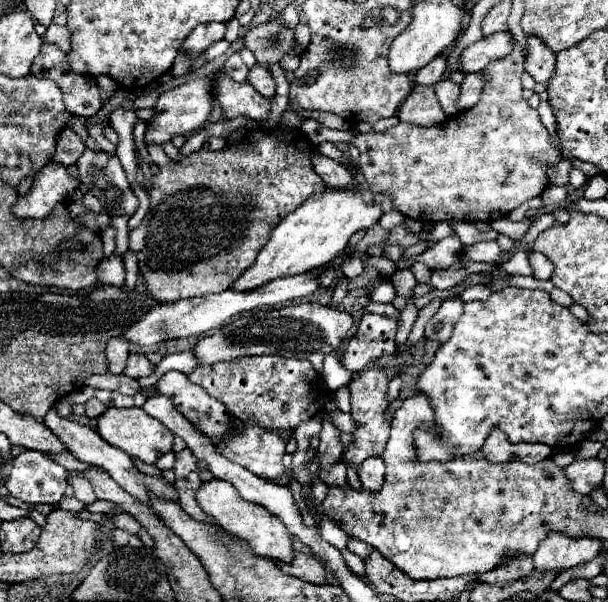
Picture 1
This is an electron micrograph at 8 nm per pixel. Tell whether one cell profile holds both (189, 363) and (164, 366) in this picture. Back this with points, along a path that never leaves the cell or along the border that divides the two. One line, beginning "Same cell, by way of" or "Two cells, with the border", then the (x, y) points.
Same cell, by way of (177, 361)

